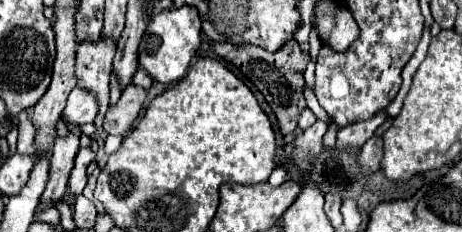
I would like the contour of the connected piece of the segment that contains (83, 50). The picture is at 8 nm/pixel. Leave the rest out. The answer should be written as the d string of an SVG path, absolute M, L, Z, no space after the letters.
M100 37L92 43L80 43L76 55L76 75L78 87L94 91L100 103L98 117L94 121L96 133L102 133L102 119L108 111L108 81L112 71L112 59L116 53L116 43L112 39Z

